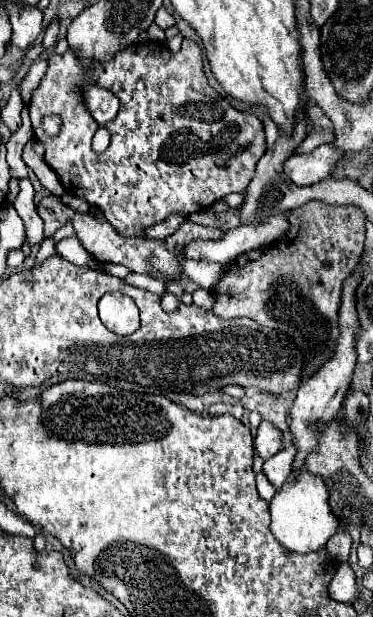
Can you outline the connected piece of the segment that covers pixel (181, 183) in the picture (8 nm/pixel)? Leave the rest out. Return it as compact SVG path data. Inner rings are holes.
M190 39L182 41L182 49L178 53L170 53L164 43L134 43L126 51L118 53L114 61L104 65L94 61L88 73L82 71L70 49L64 55L50 53L48 71L34 89L28 109L36 141L44 145L44 159L58 173L64 191L70 195L74 193L100 209L106 221L120 235L128 237L142 237L146 227L168 219L172 213L190 215L204 211L204 207L228 193L242 193L252 181L256 163L264 155L266 147L262 121L250 111L236 111L206 83L200 47ZM86 77L92 77L100 87L110 89L120 99L118 115L112 123L104 125L110 133L110 145L100 155L92 151L92 135L98 131L98 123L88 115L78 91ZM46 115L58 115L62 119L62 127L56 137L50 137L42 127L42 119Z

